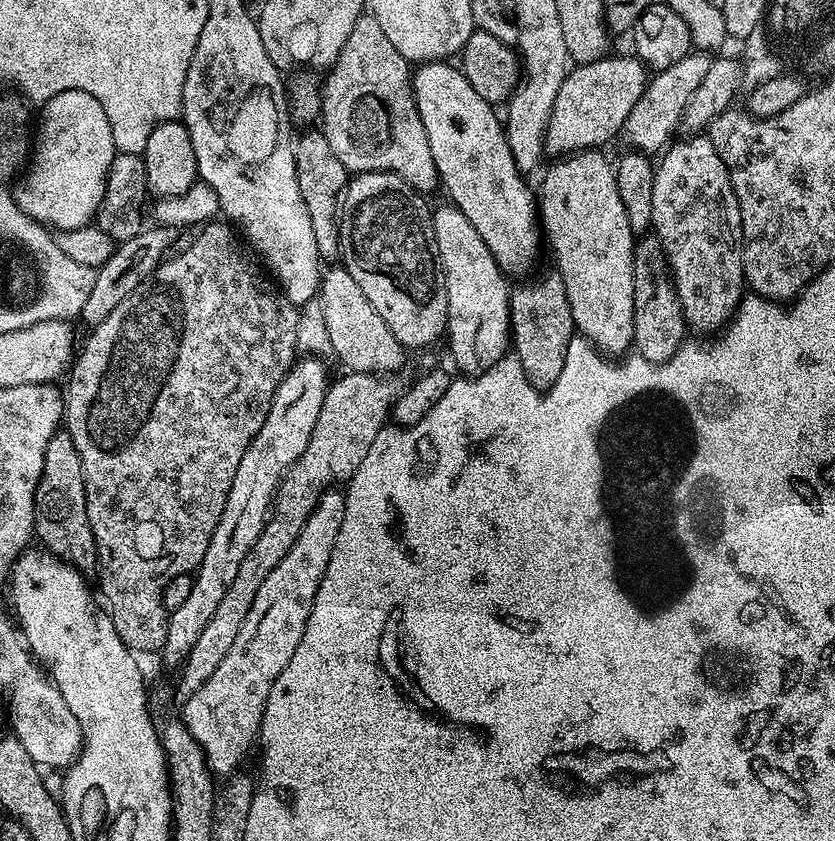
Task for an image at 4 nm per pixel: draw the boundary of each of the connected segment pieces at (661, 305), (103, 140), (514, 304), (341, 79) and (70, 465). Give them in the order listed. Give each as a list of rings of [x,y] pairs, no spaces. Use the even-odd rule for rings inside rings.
[[[655,234],[637,239],[634,250],[634,348],[651,364],[666,362],[685,343],[684,312],[678,302],[676,287],[668,270],[668,259]]]
[[[62,90],[42,105],[41,112],[26,171],[14,184],[16,205],[49,230],[78,230],[95,221],[110,162],[117,154],[114,134],[110,134],[102,102],[86,90]]]
[[[548,270],[537,280],[529,279],[511,289],[508,305],[510,344],[526,378],[536,388],[547,390],[558,378],[566,360],[566,350],[576,332],[576,323],[570,314],[570,302],[566,298],[566,286],[555,270]]]
[[[371,14],[360,16],[346,46],[327,69],[324,84],[322,80],[318,112],[324,115],[326,142],[349,174],[393,172],[417,192],[429,194],[438,188],[440,176],[412,93],[412,73],[410,62],[394,50],[376,19]]]
[[[58,430],[50,442],[46,442],[46,458],[36,491],[34,518],[35,539],[40,539],[39,543],[47,551],[67,562],[70,567],[77,568],[81,574],[97,571],[96,543],[86,514],[82,458],[78,458],[78,450],[74,450],[74,442],[66,430]]]

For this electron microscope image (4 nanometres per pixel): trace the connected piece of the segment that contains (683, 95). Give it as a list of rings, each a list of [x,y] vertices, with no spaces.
[[[696,50],[688,53],[686,58],[674,62],[670,67],[657,71],[648,81],[638,103],[630,110],[630,115],[624,123],[623,139],[635,151],[645,154],[659,153],[670,141],[670,136],[679,129],[681,115],[689,104],[694,91],[702,84],[702,79],[711,64],[711,57],[703,51]]]

